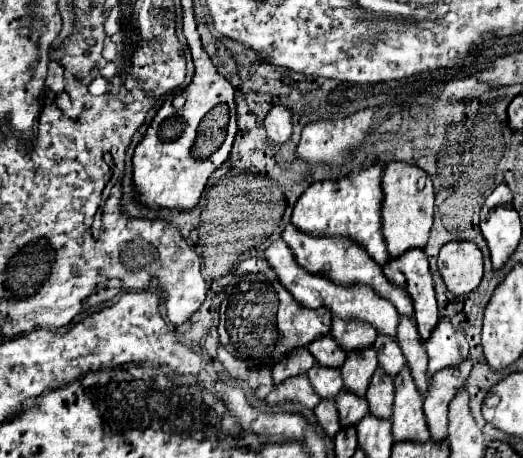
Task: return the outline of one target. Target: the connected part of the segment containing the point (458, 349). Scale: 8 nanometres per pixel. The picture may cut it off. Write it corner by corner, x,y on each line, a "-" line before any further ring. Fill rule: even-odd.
440,318
432,336
426,340
426,350
430,356
428,376
434,376
438,370
468,358
468,340
448,318

